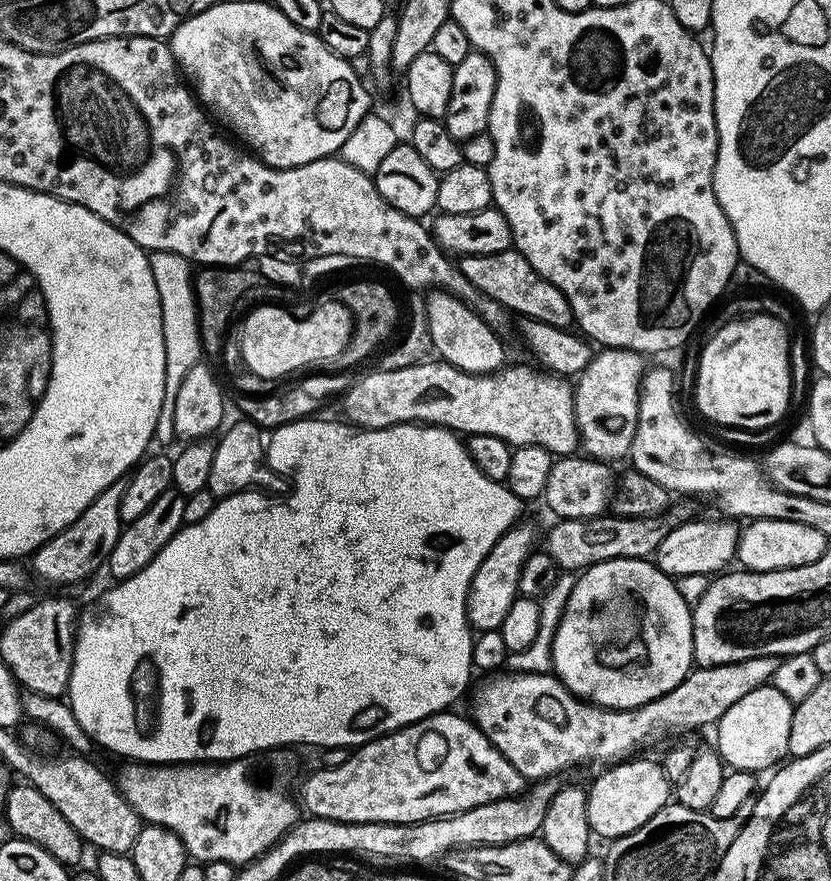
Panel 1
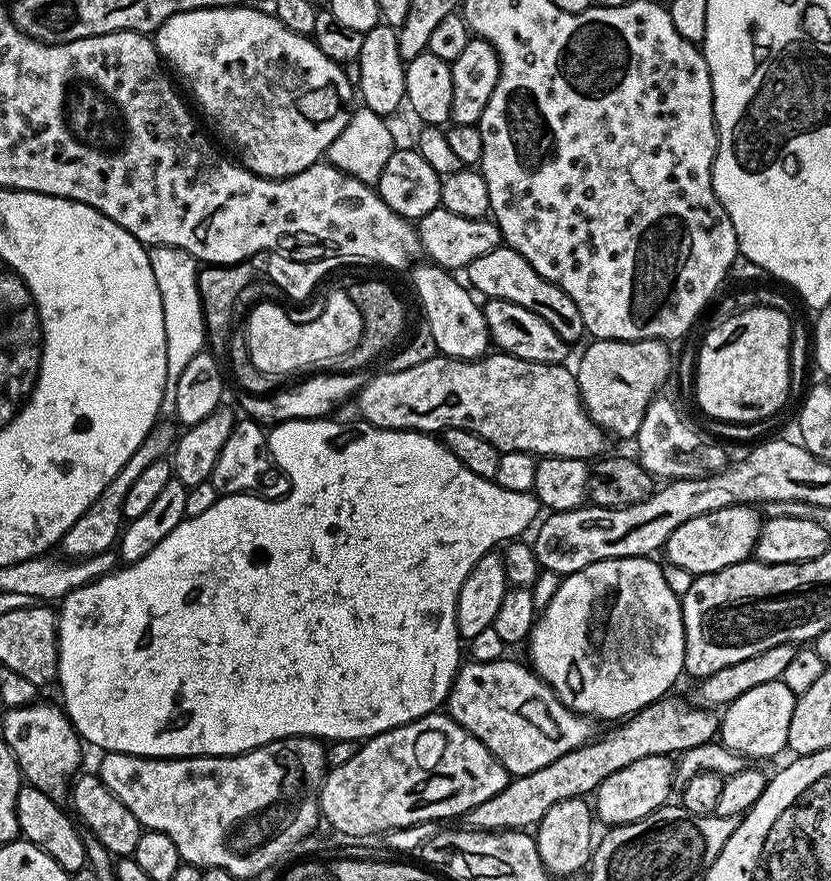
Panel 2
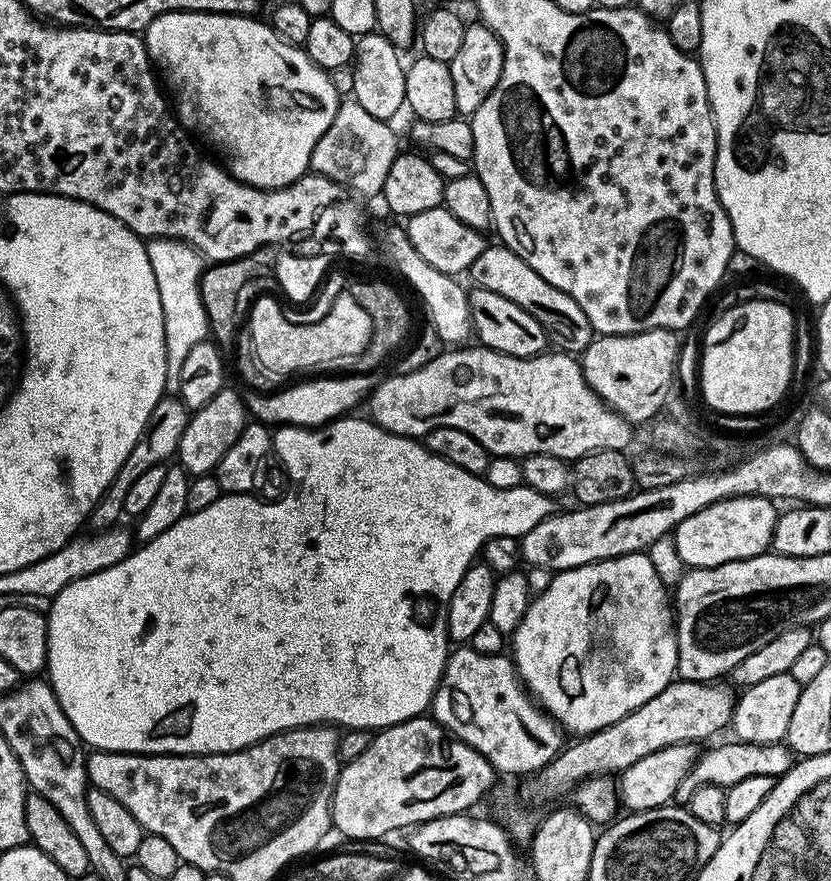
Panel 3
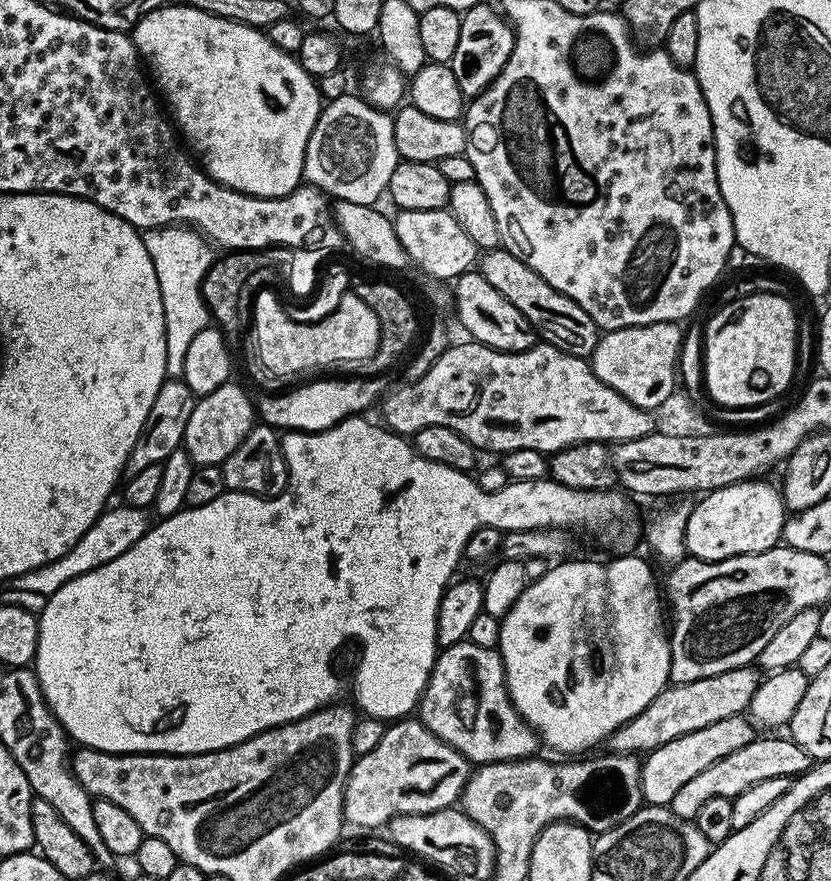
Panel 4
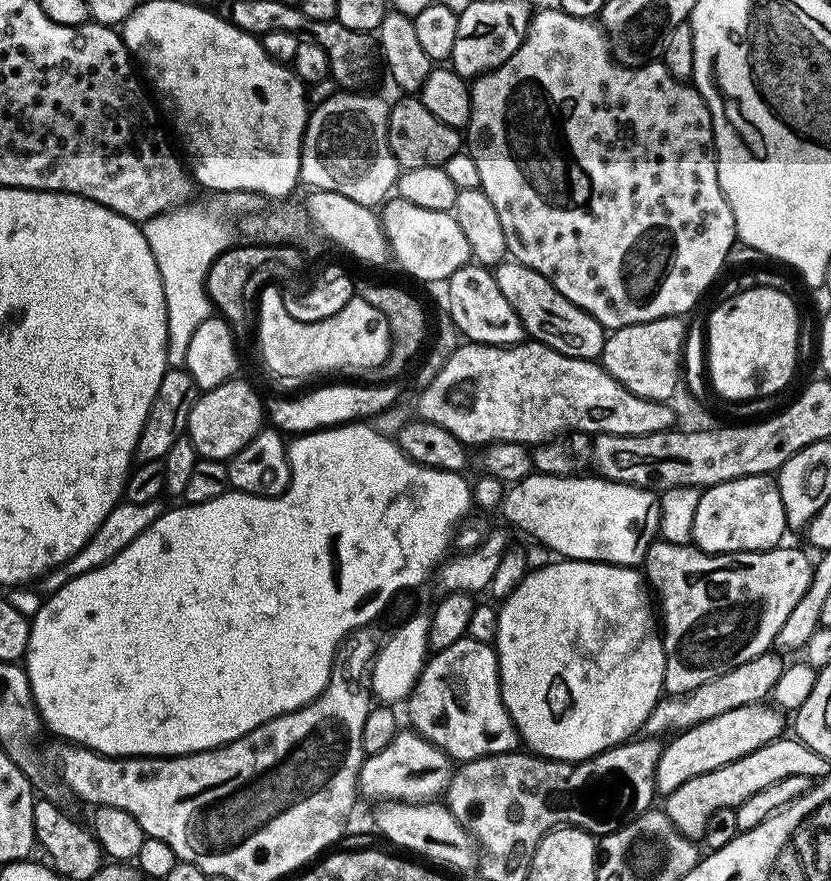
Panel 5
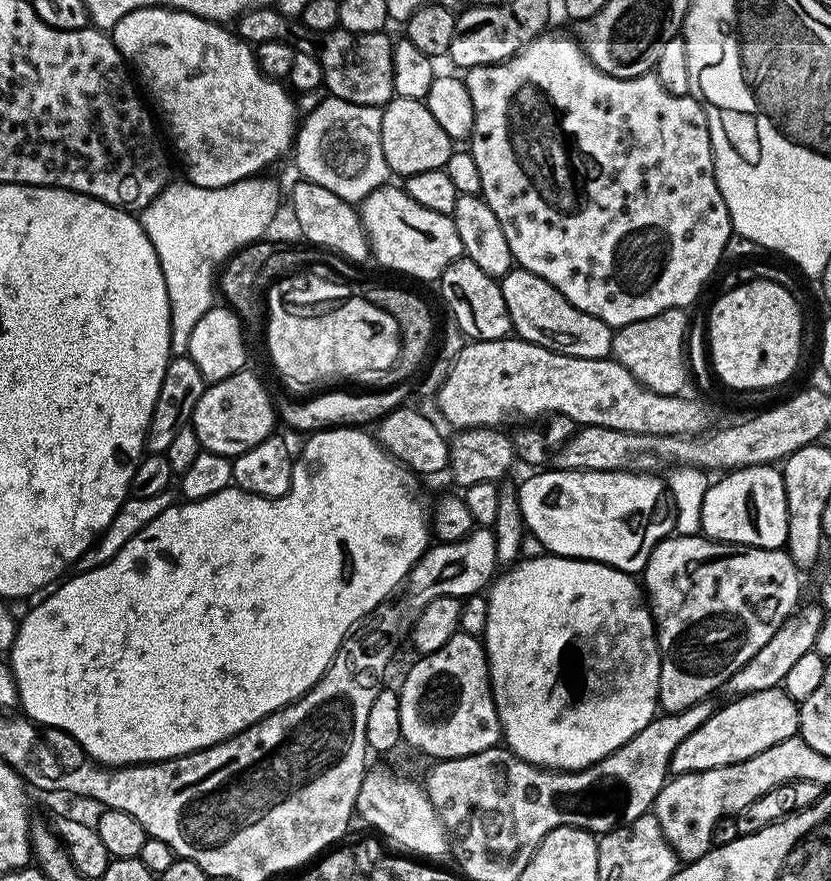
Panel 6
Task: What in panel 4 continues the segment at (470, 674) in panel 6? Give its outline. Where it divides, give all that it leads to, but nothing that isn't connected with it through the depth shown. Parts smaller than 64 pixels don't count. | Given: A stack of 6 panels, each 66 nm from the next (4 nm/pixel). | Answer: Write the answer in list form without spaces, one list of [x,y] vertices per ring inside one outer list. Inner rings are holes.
[[[465,642],[443,649],[437,655],[436,665],[432,667],[424,693],[420,695],[418,719],[434,735],[442,738],[442,742],[458,750],[476,766],[503,760],[526,760],[537,755],[538,737],[512,705],[508,688],[504,684],[504,663],[496,648],[483,648]]]

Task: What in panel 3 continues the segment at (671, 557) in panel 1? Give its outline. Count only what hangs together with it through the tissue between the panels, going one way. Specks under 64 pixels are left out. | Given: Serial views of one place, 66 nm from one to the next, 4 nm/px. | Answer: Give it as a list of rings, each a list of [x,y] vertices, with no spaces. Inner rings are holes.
[[[735,496],[714,502],[698,514],[690,514],[676,527],[678,558],[688,568],[713,568],[735,560],[762,556],[772,547],[777,505],[764,496]]]

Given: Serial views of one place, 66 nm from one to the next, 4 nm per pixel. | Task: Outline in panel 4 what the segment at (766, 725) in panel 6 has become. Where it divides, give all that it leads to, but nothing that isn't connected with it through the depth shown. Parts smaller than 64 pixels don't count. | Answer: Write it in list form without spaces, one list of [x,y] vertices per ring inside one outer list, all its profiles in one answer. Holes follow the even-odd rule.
[[[741,714],[722,718],[722,722],[714,722],[714,726],[702,726],[702,730],[682,734],[677,740],[658,746],[643,757],[640,766],[640,789],[644,804],[671,805],[674,794],[678,794],[678,789],[686,786],[694,774],[702,774],[706,766],[726,758],[726,754],[734,754],[734,750],[742,750],[742,746],[753,739],[754,725],[747,715]]]

